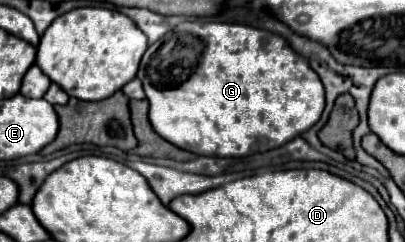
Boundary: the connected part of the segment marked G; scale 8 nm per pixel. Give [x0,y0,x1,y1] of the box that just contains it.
[138,21,324,157]

